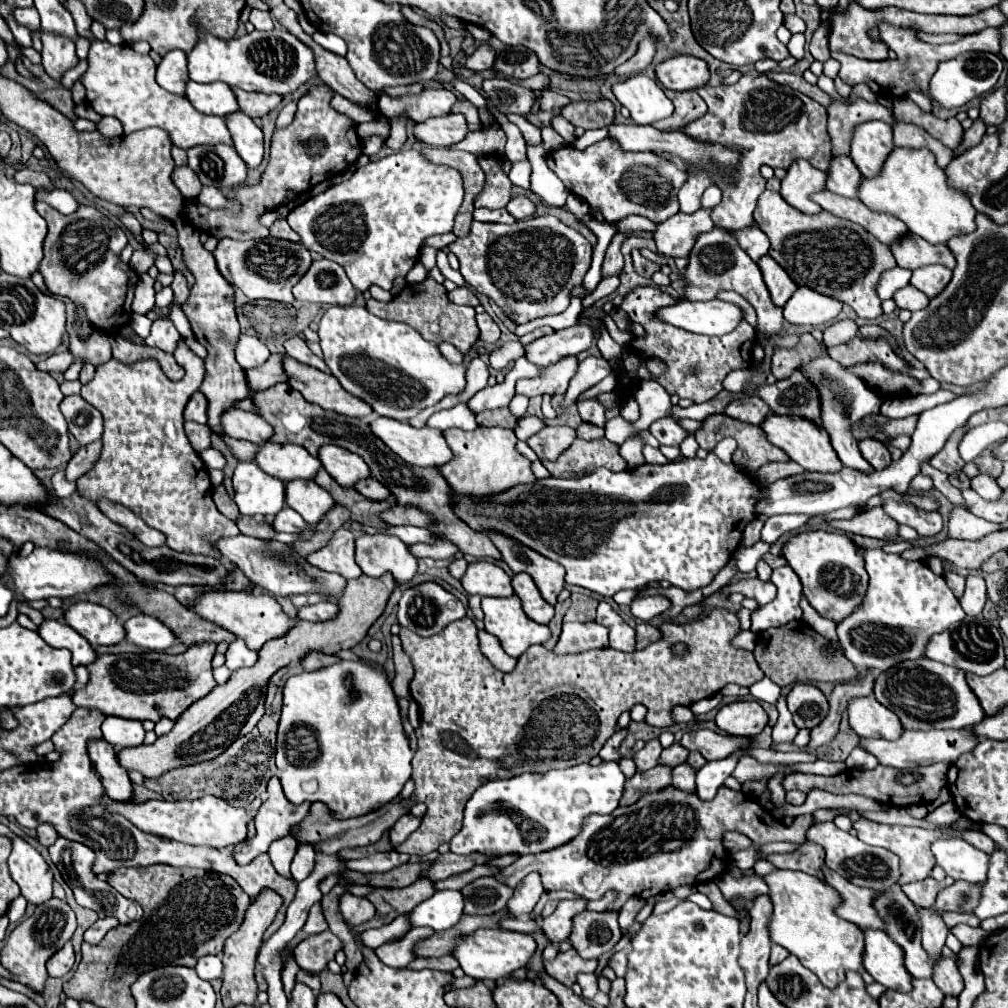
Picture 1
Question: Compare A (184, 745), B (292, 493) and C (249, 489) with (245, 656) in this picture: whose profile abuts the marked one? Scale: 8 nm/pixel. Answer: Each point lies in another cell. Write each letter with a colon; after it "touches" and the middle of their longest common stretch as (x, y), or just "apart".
A: touches (248, 666)
B: apart
C: apart

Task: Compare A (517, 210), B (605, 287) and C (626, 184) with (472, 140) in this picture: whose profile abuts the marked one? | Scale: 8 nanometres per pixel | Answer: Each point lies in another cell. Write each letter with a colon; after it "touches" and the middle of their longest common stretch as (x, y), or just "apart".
A: apart
B: apart
C: apart

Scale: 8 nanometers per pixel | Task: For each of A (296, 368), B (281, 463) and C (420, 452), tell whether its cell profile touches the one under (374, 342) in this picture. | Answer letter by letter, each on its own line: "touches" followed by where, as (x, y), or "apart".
A: touches (351, 392)
B: apart
C: touches (391, 418)

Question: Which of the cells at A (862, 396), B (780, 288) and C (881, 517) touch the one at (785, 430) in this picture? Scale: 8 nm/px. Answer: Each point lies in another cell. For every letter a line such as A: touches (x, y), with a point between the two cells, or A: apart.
A: touches (832, 446)
B: apart
C: apart

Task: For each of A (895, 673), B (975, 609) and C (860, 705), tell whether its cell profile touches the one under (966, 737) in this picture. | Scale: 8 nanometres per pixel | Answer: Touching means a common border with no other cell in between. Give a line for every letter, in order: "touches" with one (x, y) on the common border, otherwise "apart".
A: touches (938, 729)
B: apart
C: touches (882, 738)

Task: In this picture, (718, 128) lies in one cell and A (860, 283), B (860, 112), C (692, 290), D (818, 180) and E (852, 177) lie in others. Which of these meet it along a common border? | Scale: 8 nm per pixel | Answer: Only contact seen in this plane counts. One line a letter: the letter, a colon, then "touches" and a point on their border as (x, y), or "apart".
A: touches (756, 205)
B: touches (828, 131)
C: touches (724, 228)
D: touches (808, 162)
E: touches (829, 163)

